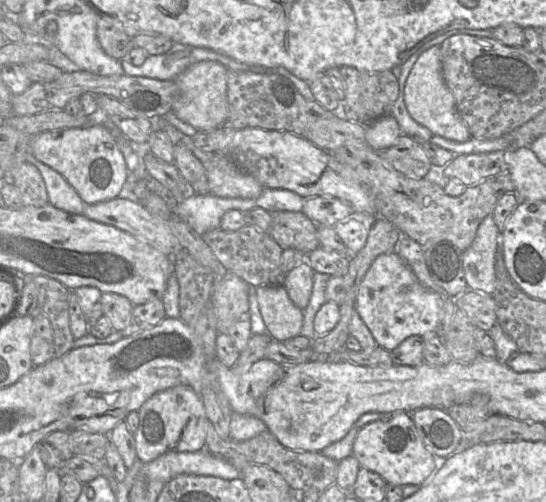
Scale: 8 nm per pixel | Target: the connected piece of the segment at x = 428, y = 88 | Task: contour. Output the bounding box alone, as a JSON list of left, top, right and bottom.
[404,45,470,142]

